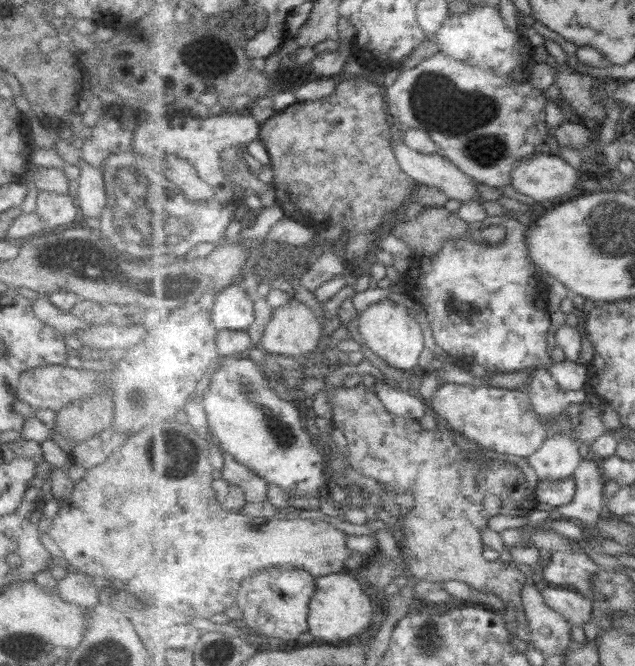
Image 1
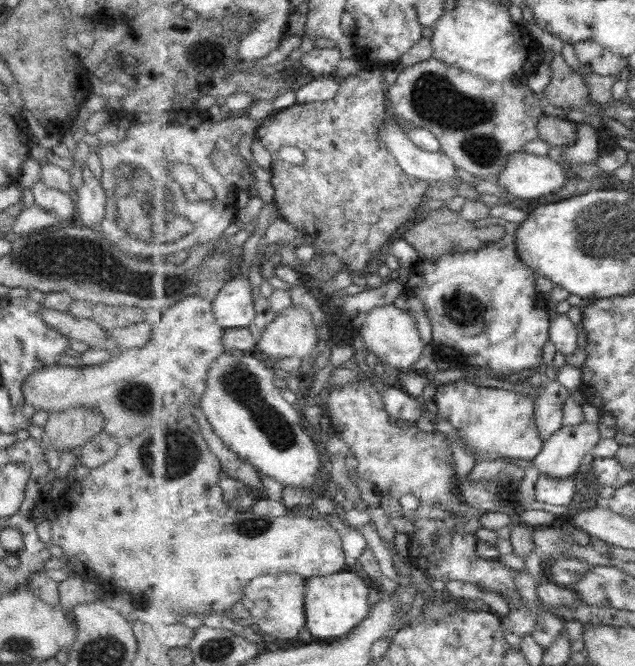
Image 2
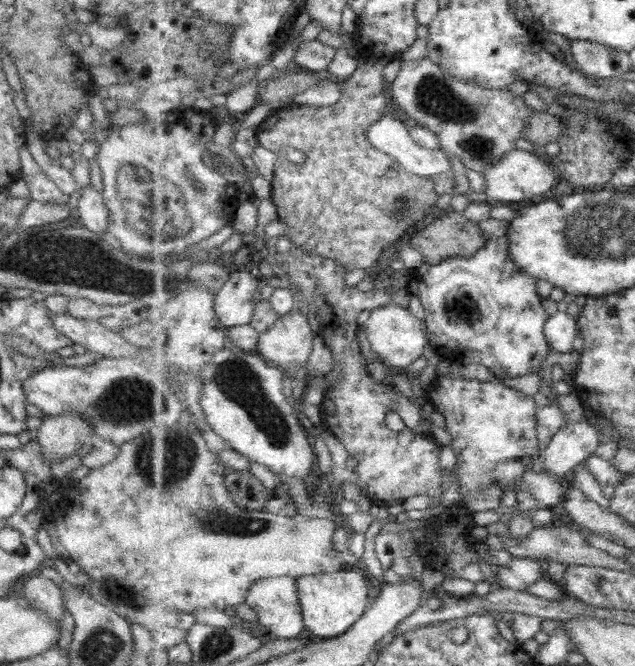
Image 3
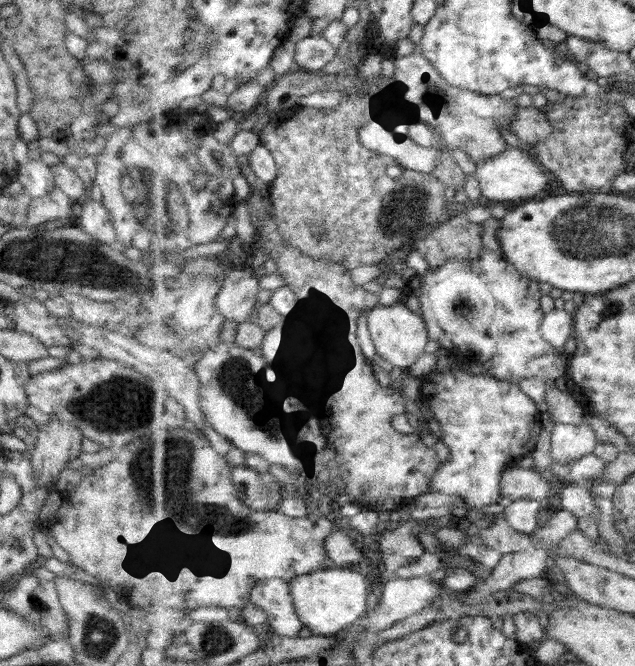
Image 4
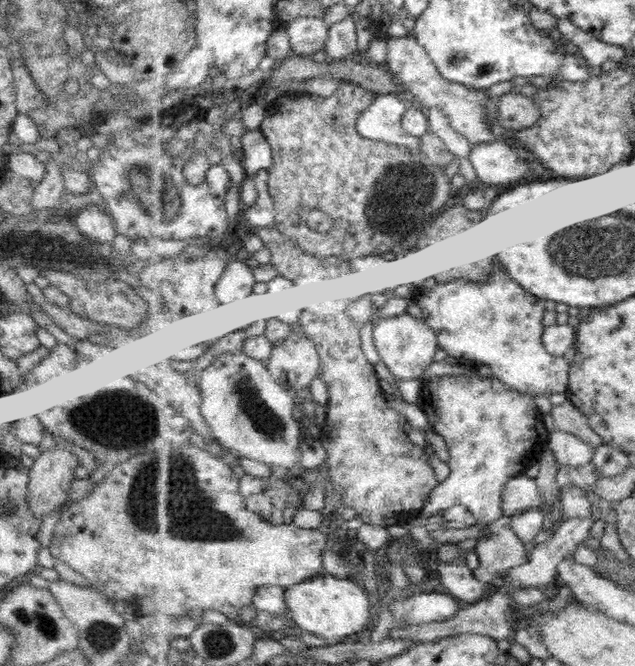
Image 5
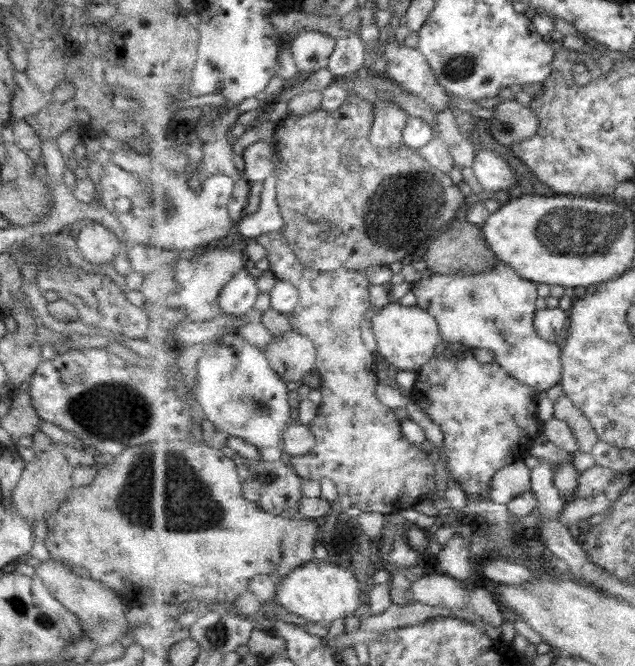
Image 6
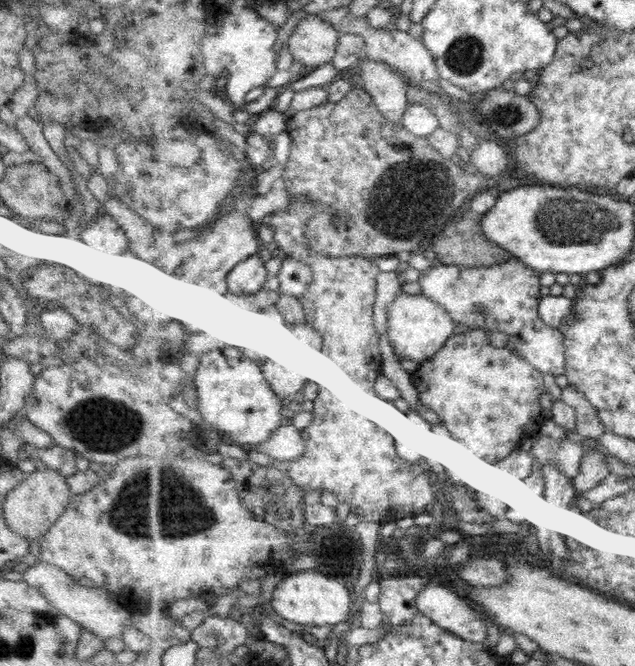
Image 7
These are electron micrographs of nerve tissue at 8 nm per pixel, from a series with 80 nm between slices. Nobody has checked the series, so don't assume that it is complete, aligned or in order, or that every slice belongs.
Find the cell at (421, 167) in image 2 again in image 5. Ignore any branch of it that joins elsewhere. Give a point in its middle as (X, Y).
(384, 121)

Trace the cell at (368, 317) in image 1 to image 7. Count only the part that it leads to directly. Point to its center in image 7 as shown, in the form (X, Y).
(420, 328)

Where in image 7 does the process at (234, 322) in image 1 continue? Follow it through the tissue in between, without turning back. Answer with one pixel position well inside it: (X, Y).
(250, 276)

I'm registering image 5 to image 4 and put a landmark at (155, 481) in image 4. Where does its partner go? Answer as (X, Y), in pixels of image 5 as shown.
(159, 492)

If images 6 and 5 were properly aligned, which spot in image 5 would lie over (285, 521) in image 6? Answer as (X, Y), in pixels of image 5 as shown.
(289, 531)

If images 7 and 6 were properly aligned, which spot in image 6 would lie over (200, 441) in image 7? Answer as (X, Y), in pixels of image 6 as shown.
(204, 432)

